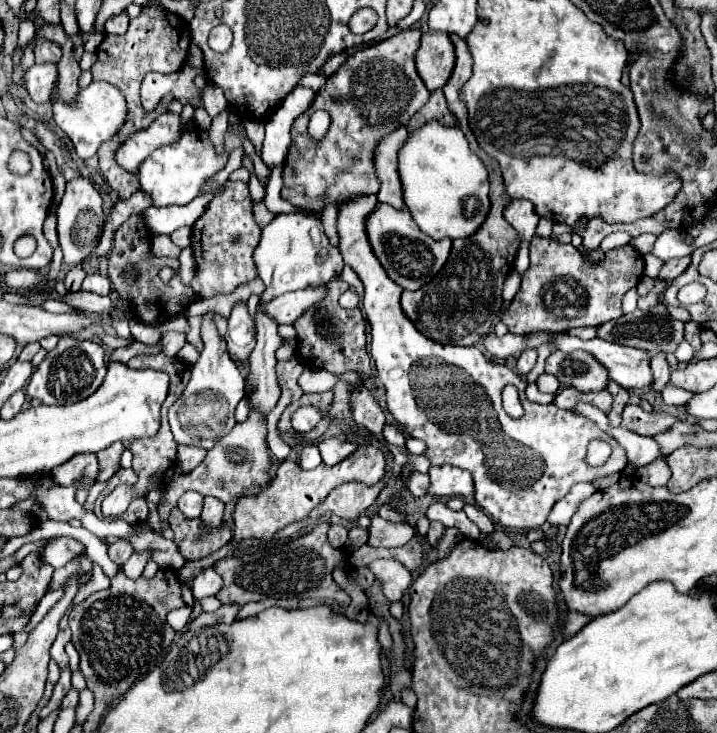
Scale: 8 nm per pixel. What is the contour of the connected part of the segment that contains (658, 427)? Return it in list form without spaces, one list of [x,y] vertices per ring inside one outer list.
[[[627,405],[621,421],[625,429],[645,437],[655,437],[659,433],[665,433],[671,429],[673,423],[677,423],[677,417],[665,411],[643,411],[639,405]]]

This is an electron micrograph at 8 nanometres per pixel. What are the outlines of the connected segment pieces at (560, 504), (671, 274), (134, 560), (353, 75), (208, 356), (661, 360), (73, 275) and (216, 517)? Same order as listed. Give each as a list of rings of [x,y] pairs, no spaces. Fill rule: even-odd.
[[[591,483],[573,485],[571,491],[553,505],[553,509],[549,511],[547,521],[553,523],[553,525],[567,525],[571,515],[573,515],[573,511],[575,511],[575,507],[579,507],[579,503],[583,499],[587,499],[587,495],[591,495],[593,491],[595,491],[595,487]]]
[[[687,255],[687,257],[679,257],[679,259],[669,259],[669,261],[663,265],[663,269],[661,269],[661,273],[659,273],[659,279],[673,281],[675,277],[679,277],[679,275],[687,269],[689,263],[691,263],[691,257],[689,257],[689,255]]]
[[[141,551],[141,553],[133,553],[125,565],[121,565],[123,573],[129,577],[139,577],[143,573],[143,565],[151,559],[151,551]]]
[[[405,29],[385,41],[379,41],[375,45],[363,47],[349,55],[349,59],[343,63],[343,67],[331,75],[327,85],[315,95],[315,99],[337,99],[337,115],[331,113],[331,125],[327,135],[321,141],[315,141],[309,137],[307,123],[309,113],[301,115],[291,129],[293,145],[289,149],[289,155],[283,165],[283,189],[281,197],[289,201],[295,207],[321,211],[325,207],[325,201],[331,201],[339,205],[341,201],[363,195],[363,193],[377,193],[379,191],[379,177],[375,171],[375,149],[387,137],[387,133],[393,133],[399,127],[407,127],[411,117],[427,103],[429,91],[423,85],[421,77],[415,69],[415,51],[419,49],[421,31],[419,29]]]
[[[213,313],[203,317],[201,337],[205,341],[205,349],[199,361],[191,367],[191,379],[183,391],[183,395],[169,409],[169,425],[173,437],[179,445],[203,447],[211,449],[223,435],[227,435],[235,425],[235,407],[245,397],[245,379],[235,367],[233,359],[227,353],[227,345],[217,335],[215,325],[211,323]]]
[[[657,353],[651,359],[651,369],[655,375],[655,389],[653,391],[663,391],[663,387],[669,383],[669,363],[667,363],[667,355],[665,353]]]
[[[79,265],[79,267],[71,267],[71,269],[65,273],[65,287],[71,289],[71,291],[73,291],[73,289],[79,291],[85,277],[87,277],[87,273],[85,273],[85,269],[83,269],[81,265]]]
[[[205,497],[205,507],[203,507],[203,513],[201,513],[201,519],[207,525],[219,525],[223,521],[223,509],[225,509],[225,503],[221,499]]]

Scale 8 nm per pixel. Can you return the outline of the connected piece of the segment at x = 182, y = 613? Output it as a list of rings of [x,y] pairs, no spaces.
[[[181,607],[181,609],[175,609],[167,615],[167,621],[169,625],[175,629],[175,631],[183,631],[187,625],[189,625],[189,615],[191,615],[191,609],[189,607]]]

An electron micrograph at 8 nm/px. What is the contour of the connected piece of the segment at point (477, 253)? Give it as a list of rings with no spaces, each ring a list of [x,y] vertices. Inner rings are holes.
[[[449,35],[453,45],[455,45],[455,69],[447,81],[447,85],[443,87],[449,111],[455,115],[457,119],[457,127],[465,133],[471,151],[485,163],[487,171],[489,171],[489,181],[491,181],[491,211],[483,223],[483,227],[471,235],[471,239],[457,239],[453,241],[453,249],[451,255],[445,263],[445,267],[439,271],[439,275],[435,275],[435,279],[431,279],[431,283],[427,283],[427,287],[421,287],[419,291],[403,291],[401,293],[401,309],[407,315],[407,319],[411,323],[415,323],[417,331],[423,333],[427,339],[435,341],[435,343],[443,343],[443,345],[475,345],[479,343],[499,321],[499,311],[501,311],[501,289],[503,289],[503,281],[507,279],[507,275],[513,269],[513,259],[521,247],[521,235],[503,219],[503,207],[507,205],[509,197],[505,195],[505,185],[503,185],[503,177],[499,171],[499,163],[489,157],[487,153],[481,151],[481,147],[477,145],[469,125],[467,125],[467,109],[463,107],[461,99],[459,99],[459,91],[465,85],[465,81],[471,77],[471,67],[473,67],[473,59],[469,53],[469,47],[465,43],[465,39],[461,39],[459,35]]]

